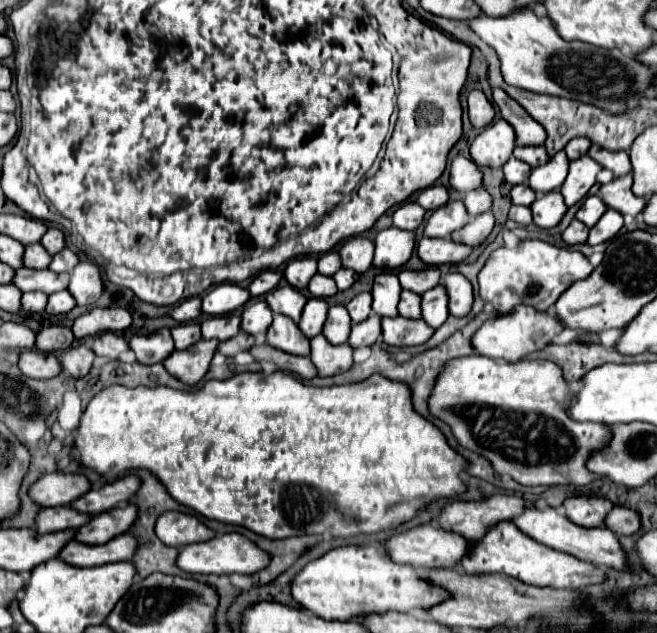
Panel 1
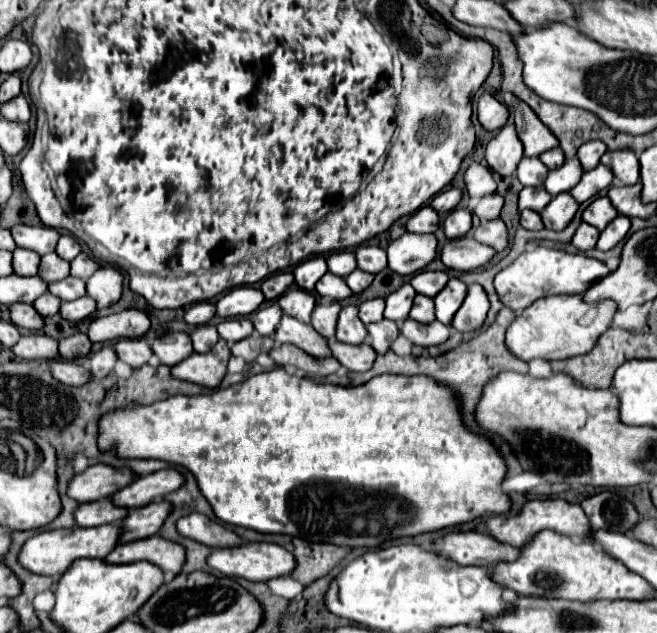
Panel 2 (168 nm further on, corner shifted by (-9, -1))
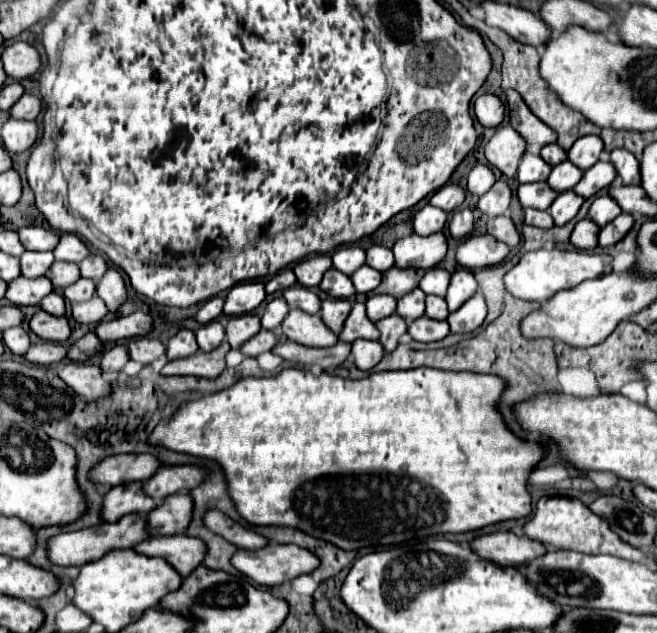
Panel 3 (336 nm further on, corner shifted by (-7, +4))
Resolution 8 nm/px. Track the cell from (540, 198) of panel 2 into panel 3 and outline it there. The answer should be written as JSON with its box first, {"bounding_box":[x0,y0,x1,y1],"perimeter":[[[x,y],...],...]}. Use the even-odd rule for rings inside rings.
{"bounding_box":[518,183,556,209],"perimeter":[[[526,183],[518,187],[518,199],[522,207],[532,207],[532,209],[548,209],[550,203],[554,201],[556,191],[548,187],[548,183]]]}

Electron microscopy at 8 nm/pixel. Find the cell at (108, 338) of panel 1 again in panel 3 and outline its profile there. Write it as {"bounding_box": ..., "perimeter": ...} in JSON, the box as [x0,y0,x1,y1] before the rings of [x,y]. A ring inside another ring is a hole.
{"bounding_box":[126,337,166,365],"perimeter":[[[138,337],[138,339],[130,339],[126,343],[128,347],[128,355],[130,359],[142,363],[142,365],[148,365],[152,363],[156,357],[164,355],[166,353],[166,347],[156,341],[156,339],[150,339],[150,337]]]}

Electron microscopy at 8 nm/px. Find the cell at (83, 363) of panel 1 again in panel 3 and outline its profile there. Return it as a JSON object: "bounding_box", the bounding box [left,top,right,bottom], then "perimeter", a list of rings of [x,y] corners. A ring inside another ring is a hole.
{"bounding_box":[100,345,128,373],"perimeter":[[[114,345],[100,355],[100,369],[104,373],[118,373],[128,361],[128,351],[124,345]]]}

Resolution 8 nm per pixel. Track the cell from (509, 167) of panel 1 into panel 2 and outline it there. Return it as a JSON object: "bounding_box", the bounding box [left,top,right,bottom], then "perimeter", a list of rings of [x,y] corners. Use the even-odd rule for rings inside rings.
{"bounding_box":[516,158,548,186],"perimeter":[[[524,158],[518,164],[516,176],[522,182],[522,186],[542,186],[548,176],[548,168],[538,158]]]}

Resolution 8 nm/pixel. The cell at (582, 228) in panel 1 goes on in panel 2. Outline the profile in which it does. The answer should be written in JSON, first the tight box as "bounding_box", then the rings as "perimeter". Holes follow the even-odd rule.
{"bounding_box":[572,222,600,252],"perimeter":[[[582,222],[582,224],[578,226],[578,230],[576,230],[574,238],[572,238],[572,244],[574,244],[578,250],[586,252],[586,250],[592,250],[592,248],[596,246],[598,236],[600,236],[600,232],[598,232],[594,226],[590,226],[590,224]]]}

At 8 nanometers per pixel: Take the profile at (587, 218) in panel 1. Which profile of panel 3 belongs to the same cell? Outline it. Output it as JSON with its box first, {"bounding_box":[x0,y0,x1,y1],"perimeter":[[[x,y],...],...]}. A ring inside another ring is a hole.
{"bounding_box":[588,195,622,227],"perimeter":[[[600,195],[594,199],[594,203],[590,205],[588,217],[594,219],[596,225],[604,227],[604,223],[610,223],[612,219],[616,219],[622,213],[620,205],[610,197],[610,195]]]}

